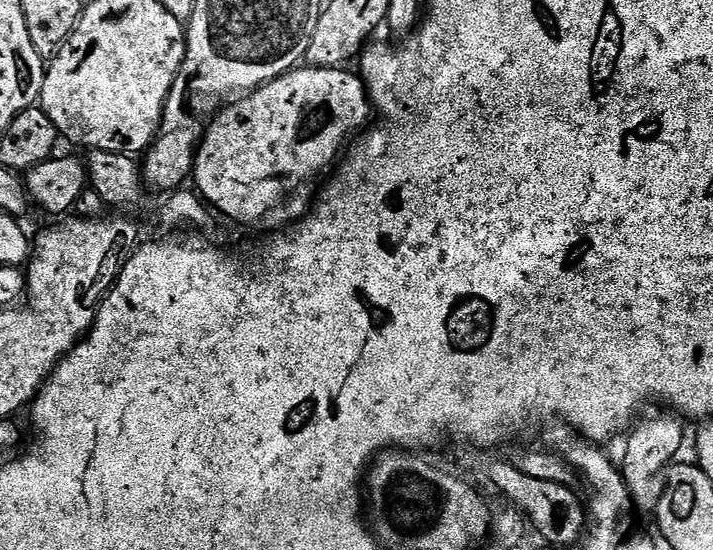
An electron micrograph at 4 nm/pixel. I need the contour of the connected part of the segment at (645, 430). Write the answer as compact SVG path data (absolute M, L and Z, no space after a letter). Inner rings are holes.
M660 406L652 407L647 409L648 413L645 411L635 421L634 427L627 433L628 445L624 448L624 464L622 463L624 481L628 486L631 503L638 511L648 512L648 514L655 513L660 495L664 492L665 481L661 477L665 475L669 465L679 457L676 455L684 444L685 424L675 411L665 410ZM659 476L660 480L656 480Z

